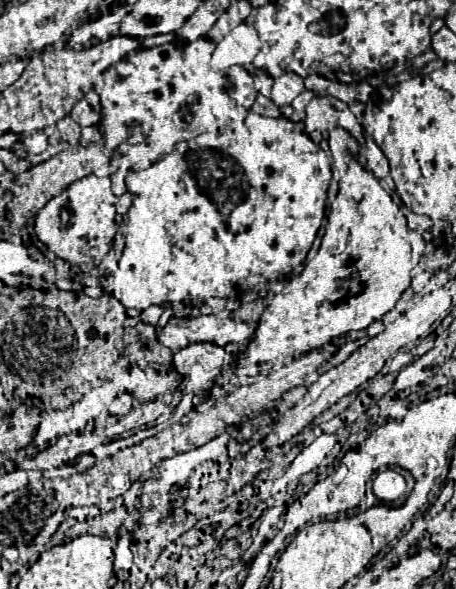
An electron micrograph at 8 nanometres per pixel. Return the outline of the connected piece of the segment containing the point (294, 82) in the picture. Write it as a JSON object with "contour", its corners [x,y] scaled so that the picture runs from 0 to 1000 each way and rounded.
{"contour":[[[625,122],[612,132],[599,136],[599,149],[594,149],[594,173],[607,180],[625,180],[638,177],[638,170],[664,156],[664,136],[660,129],[643,126],[643,122]]]}

